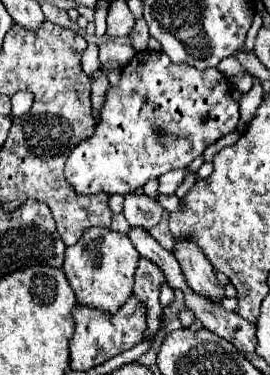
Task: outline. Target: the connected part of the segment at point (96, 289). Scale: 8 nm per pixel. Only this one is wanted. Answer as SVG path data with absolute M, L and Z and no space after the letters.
M92 227L82 233L80 241L74 247L66 249L62 269L76 293L76 299L82 305L90 305L114 313L132 295L134 269L138 265L138 259L140 255L136 253L128 235L118 233L114 229Z

